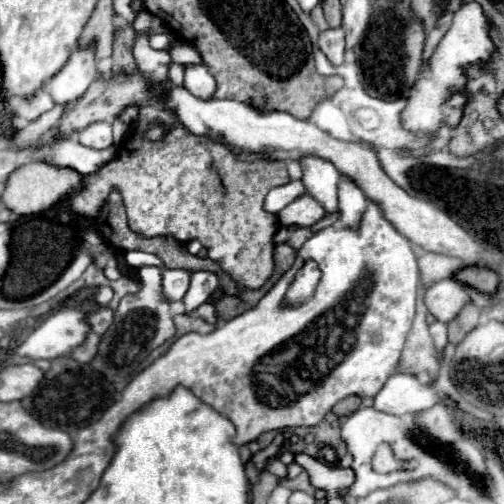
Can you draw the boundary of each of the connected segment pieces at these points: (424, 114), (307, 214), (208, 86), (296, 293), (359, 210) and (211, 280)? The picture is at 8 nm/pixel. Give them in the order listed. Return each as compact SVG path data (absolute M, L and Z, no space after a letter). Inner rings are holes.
M463 4L455 16L453 24L447 30L447 34L437 44L431 60L423 66L419 80L417 80L417 92L409 96L407 108L403 110L403 124L411 132L423 132L423 134L435 134L441 126L457 126L463 104L467 102L467 96L459 92L459 88L465 86L467 78L461 72L463 64L475 64L483 62L491 56L495 50L491 38L489 38L489 20L479 8L479 4Z
M303 194L295 198L291 204L287 204L279 214L279 224L283 226L313 226L325 216L323 206L311 198L309 194Z
M185 64L185 80L183 86L197 98L213 98L215 80L203 64Z
M307 260L295 274L295 280L291 282L291 288L287 290L287 294L283 298L283 304L299 306L299 304L307 302L315 294L319 278L321 278L321 270L317 268L317 264L313 260Z
M347 178L339 182L339 226L343 228L359 228L359 220L367 208L367 198L359 190L359 186Z
M193 272L191 274L191 286L183 298L185 314L191 314L201 304L205 304L211 294L219 288L219 278L213 272Z

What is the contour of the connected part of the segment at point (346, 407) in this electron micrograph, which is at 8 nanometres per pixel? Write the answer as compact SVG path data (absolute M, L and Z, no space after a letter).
M349 396L349 398L341 400L341 402L333 408L333 414L337 414L337 416L347 416L347 414L355 412L355 410L359 408L359 404L361 404L361 398L357 398L357 396Z

